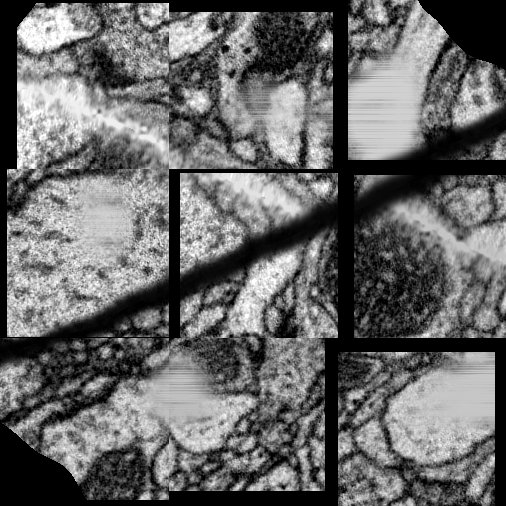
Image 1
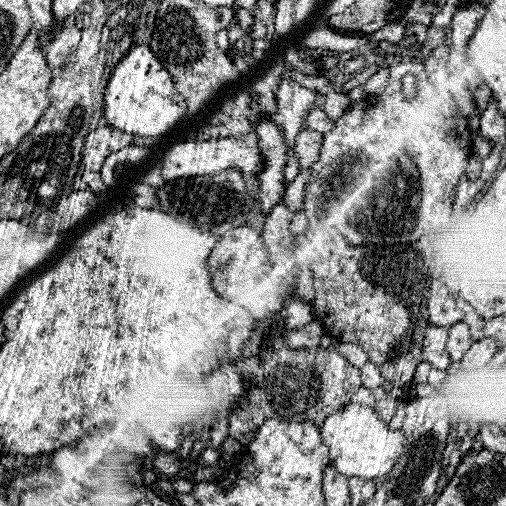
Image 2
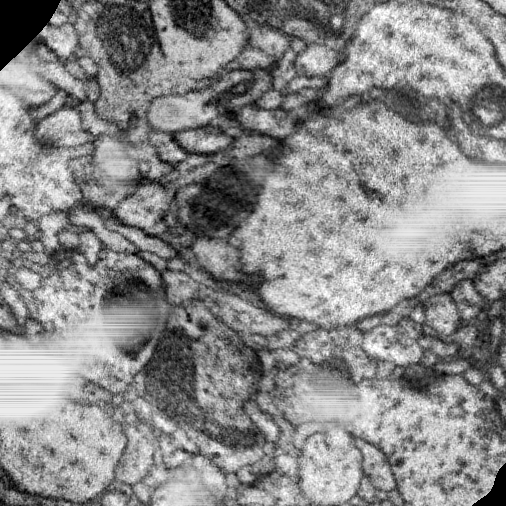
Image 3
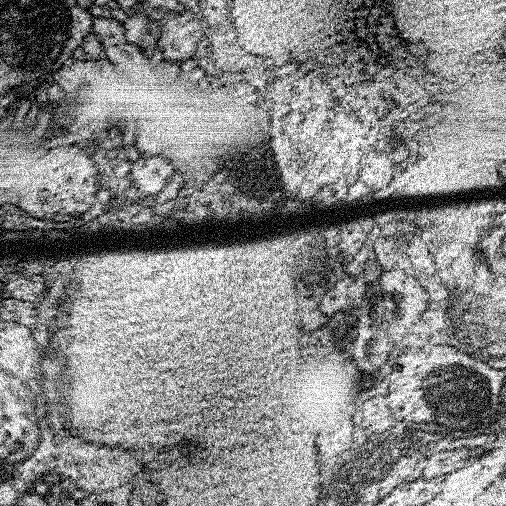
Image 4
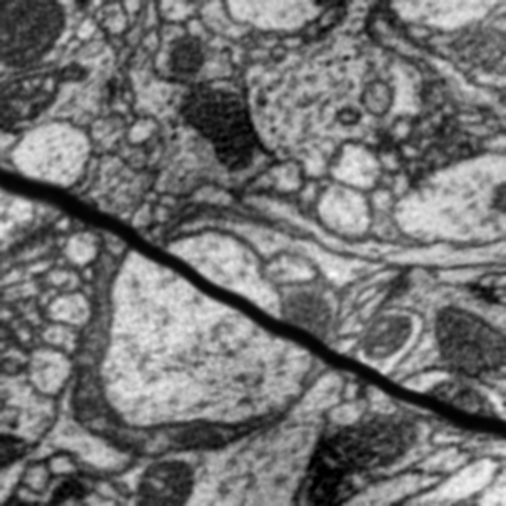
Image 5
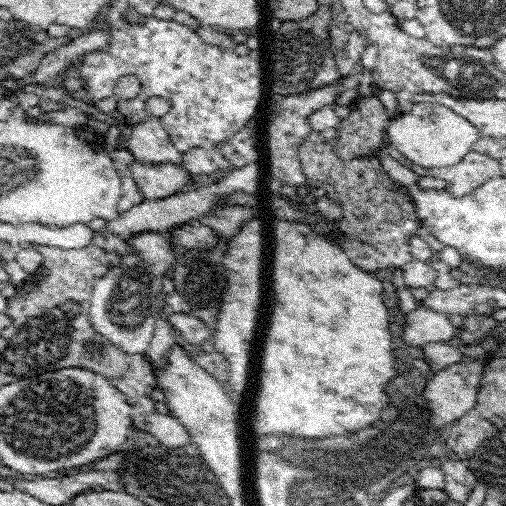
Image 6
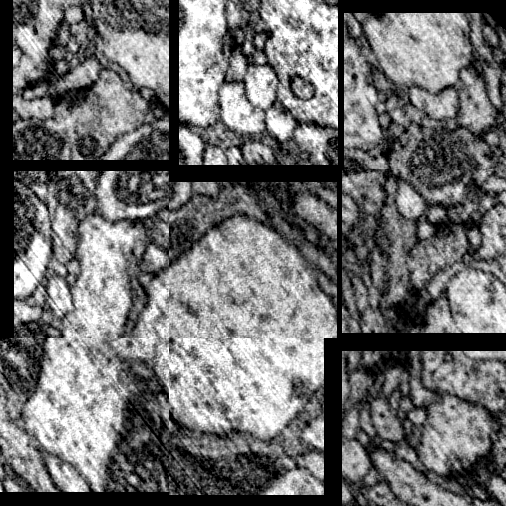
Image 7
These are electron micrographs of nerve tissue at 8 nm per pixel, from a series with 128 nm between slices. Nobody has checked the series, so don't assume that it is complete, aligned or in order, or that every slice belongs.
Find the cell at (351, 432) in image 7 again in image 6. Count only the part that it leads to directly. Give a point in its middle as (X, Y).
(406, 303)

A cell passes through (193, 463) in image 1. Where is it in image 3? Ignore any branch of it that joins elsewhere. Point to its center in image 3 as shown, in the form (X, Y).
(366, 491)

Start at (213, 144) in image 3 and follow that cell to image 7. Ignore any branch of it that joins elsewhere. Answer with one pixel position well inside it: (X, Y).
(154, 259)

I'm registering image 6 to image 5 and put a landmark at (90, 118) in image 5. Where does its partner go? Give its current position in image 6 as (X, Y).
(394, 104)

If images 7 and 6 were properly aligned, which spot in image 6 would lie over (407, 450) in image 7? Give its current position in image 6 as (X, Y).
(467, 276)

